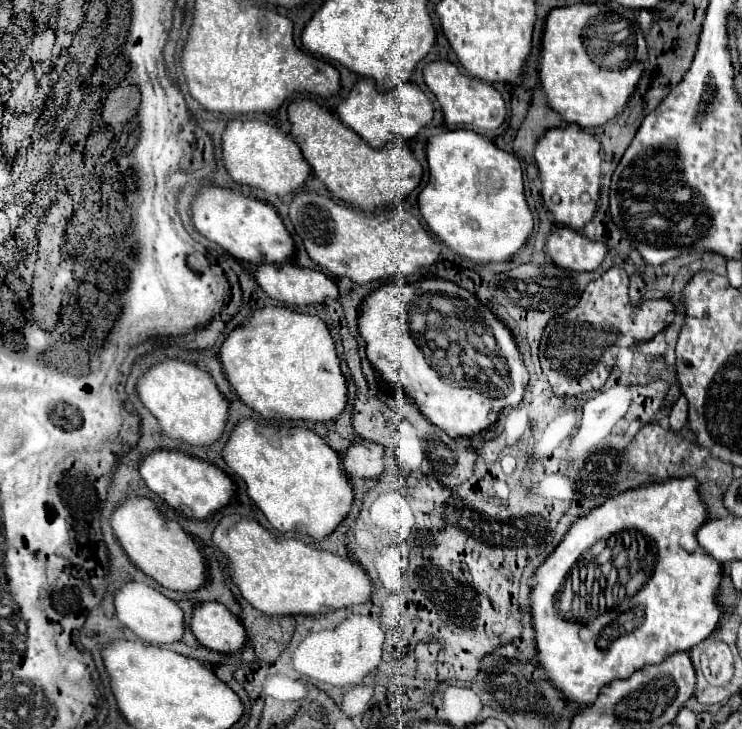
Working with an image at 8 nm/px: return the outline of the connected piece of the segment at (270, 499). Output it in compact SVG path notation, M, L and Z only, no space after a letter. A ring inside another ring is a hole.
M243 419L229 435L229 441L223 447L223 459L235 475L245 481L247 495L279 533L297 531L307 533L313 539L323 539L345 519L351 509L353 489L341 469L339 455L307 427L271 427L259 425L255 419Z

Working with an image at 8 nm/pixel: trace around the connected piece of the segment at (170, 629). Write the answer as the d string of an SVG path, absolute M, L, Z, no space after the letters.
M127 581L121 587L117 587L113 593L113 605L119 621L147 643L167 645L181 641L183 637L183 611L179 609L179 605L145 583Z

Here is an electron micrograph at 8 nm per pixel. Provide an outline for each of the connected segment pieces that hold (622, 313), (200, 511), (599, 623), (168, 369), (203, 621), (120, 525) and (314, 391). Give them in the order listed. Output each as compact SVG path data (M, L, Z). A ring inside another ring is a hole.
M611 267L603 277L585 287L579 303L571 307L569 313L547 323L543 339L539 341L539 363L543 375L553 393L561 399L589 393L607 381L611 369L609 363L615 363L621 347L651 341L671 323L671 319L673 303L669 299L645 301L639 307L631 305L625 293L625 271L621 267Z
M175 449L153 451L147 455L147 459L143 459L139 473L155 495L159 495L167 505L175 507L189 519L205 519L207 515L225 507L235 491L233 481L221 469Z
M687 477L669 479L667 483L641 485L637 489L619 493L601 507L579 517L557 549L543 561L541 567L537 567L535 585L529 593L537 645L535 661L565 699L571 699L579 705L595 703L607 683L627 679L645 665L657 665L675 651L689 651L711 635L721 615L719 607L715 605L717 585L721 581L721 565L697 545L695 531L705 523L705 519L707 513L699 501L695 479ZM573 563L597 567L577 585L577 589L573 587L573 581L569 583L573 591L573 605L569 611L559 613L555 607L559 599L555 597L557 593L561 597L565 591L561 583L565 583L565 575Z
M163 359L153 363L137 381L137 395L143 405L155 415L163 433L191 445L211 445L225 429L229 403L217 391L215 381L207 371L181 359Z
M201 603L193 609L191 631L197 641L213 651L233 653L245 645L241 621L221 603Z
M129 495L121 503L121 507L115 507L109 525L131 563L139 567L145 575L155 579L159 585L187 593L199 589L205 583L205 561L199 549L195 547L191 535L187 535L177 521L171 521L165 515L161 515L151 499Z
M263 307L251 313L239 327L235 327L223 341L219 359L227 381L239 399L265 419L293 419L293 421L333 421L345 407L347 385L339 369L333 339L327 325L317 315L305 315L287 307Z

